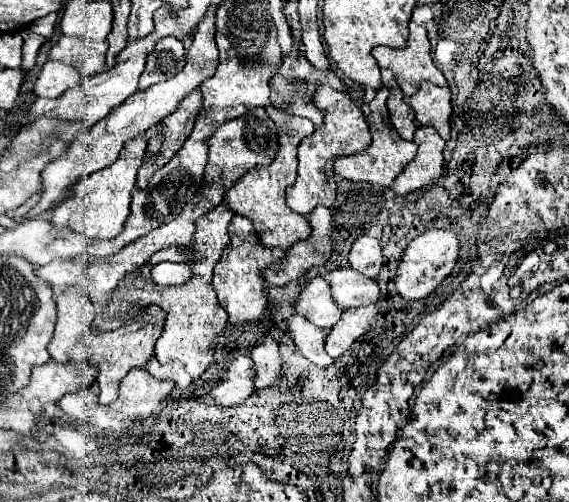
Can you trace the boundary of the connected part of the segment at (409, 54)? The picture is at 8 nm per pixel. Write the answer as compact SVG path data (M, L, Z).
M409 21L409 43L405 49L375 47L373 55L381 69L391 69L401 91L411 97L423 81L447 87L447 79L431 59L431 45L425 27Z

